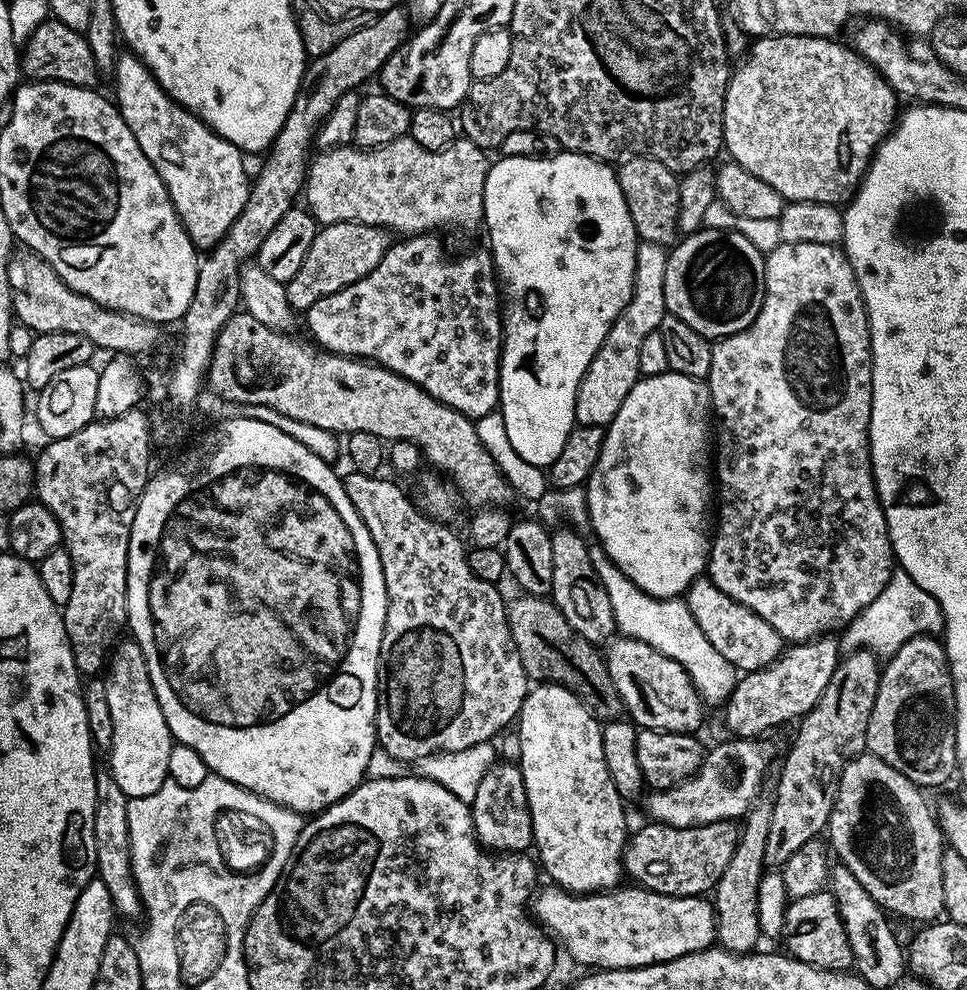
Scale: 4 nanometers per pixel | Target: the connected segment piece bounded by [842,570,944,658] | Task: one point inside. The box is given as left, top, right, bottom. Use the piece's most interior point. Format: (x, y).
(903, 611)

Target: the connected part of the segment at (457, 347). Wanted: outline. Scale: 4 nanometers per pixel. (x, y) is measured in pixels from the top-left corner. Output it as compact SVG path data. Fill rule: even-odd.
M412 234L407 238L397 239L382 258L382 262L378 262L378 266L374 266L374 270L370 270L370 274L366 274L358 282L354 282L334 294L326 294L322 298L318 298L318 302L314 302L314 306L310 306L306 310L308 332L313 336L311 339L323 351L337 352L340 356L355 356L373 364L380 364L394 374L414 382L438 402L458 410L464 416L479 418L497 411L500 402L500 349L504 347L502 292L498 287L498 277L492 263L492 253L487 247L476 248L473 252L466 253L465 256L456 256L451 260L444 253L444 248L440 245L438 237L439 235L436 234Z

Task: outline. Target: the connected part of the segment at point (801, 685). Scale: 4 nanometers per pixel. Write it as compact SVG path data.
M825 634L815 640L793 643L785 647L780 659L757 672L745 672L736 681L736 689L723 707L724 720L733 737L760 738L763 732L805 716L822 698L822 690L840 665L842 648L837 637Z

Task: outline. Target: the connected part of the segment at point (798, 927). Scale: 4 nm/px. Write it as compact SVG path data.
M828 890L810 894L806 898L792 900L784 913L783 939L788 939L787 955L795 960L842 972L853 967L850 942L847 940L843 920L835 898Z

